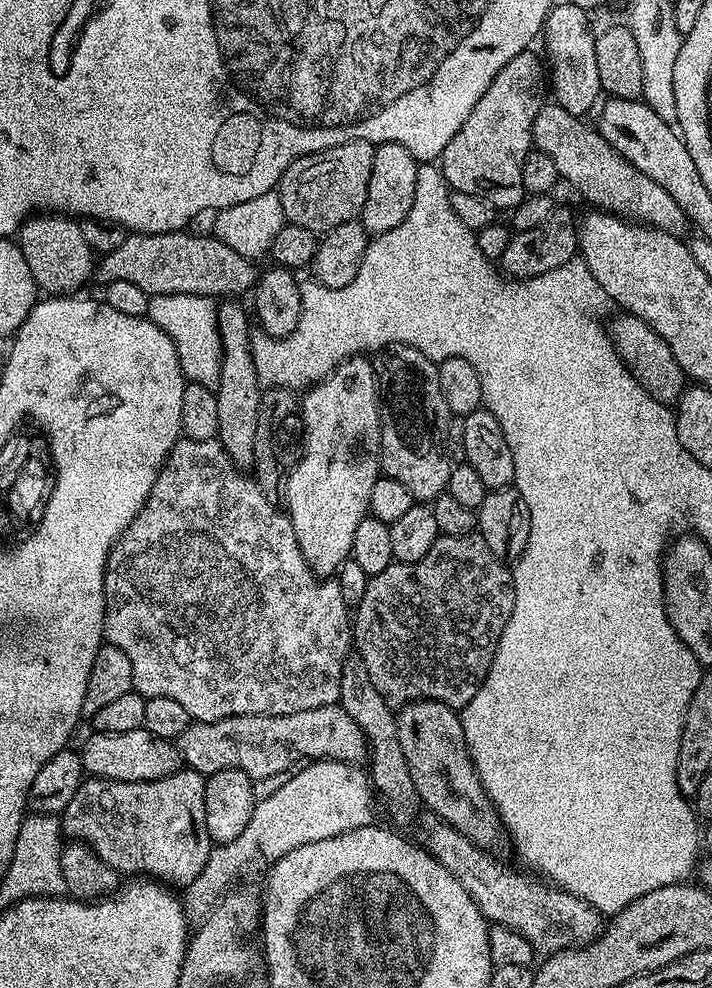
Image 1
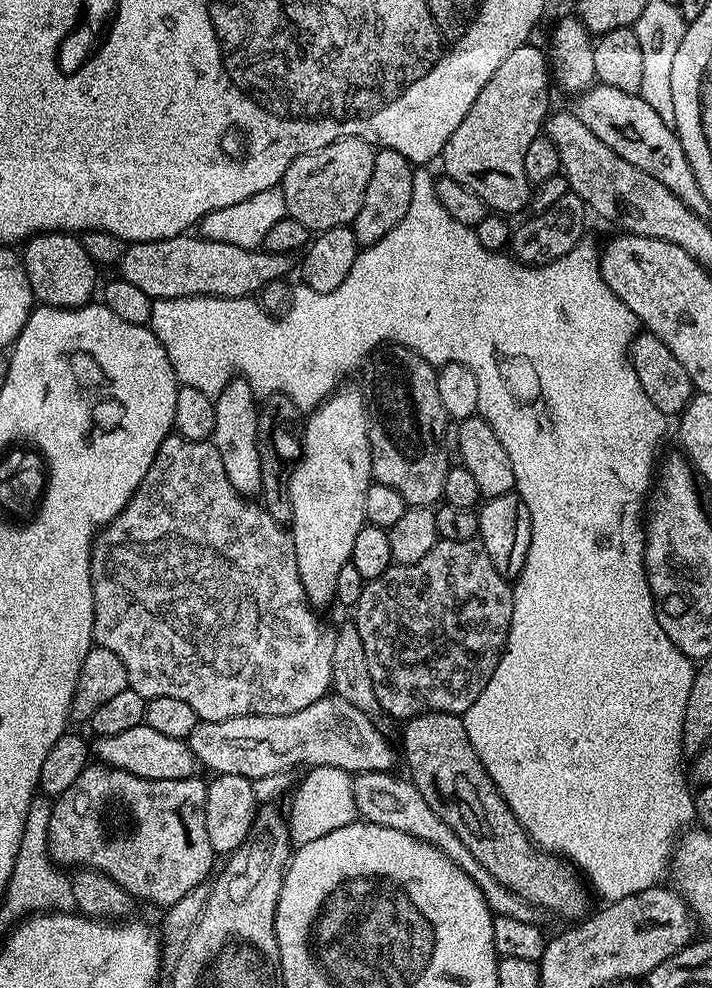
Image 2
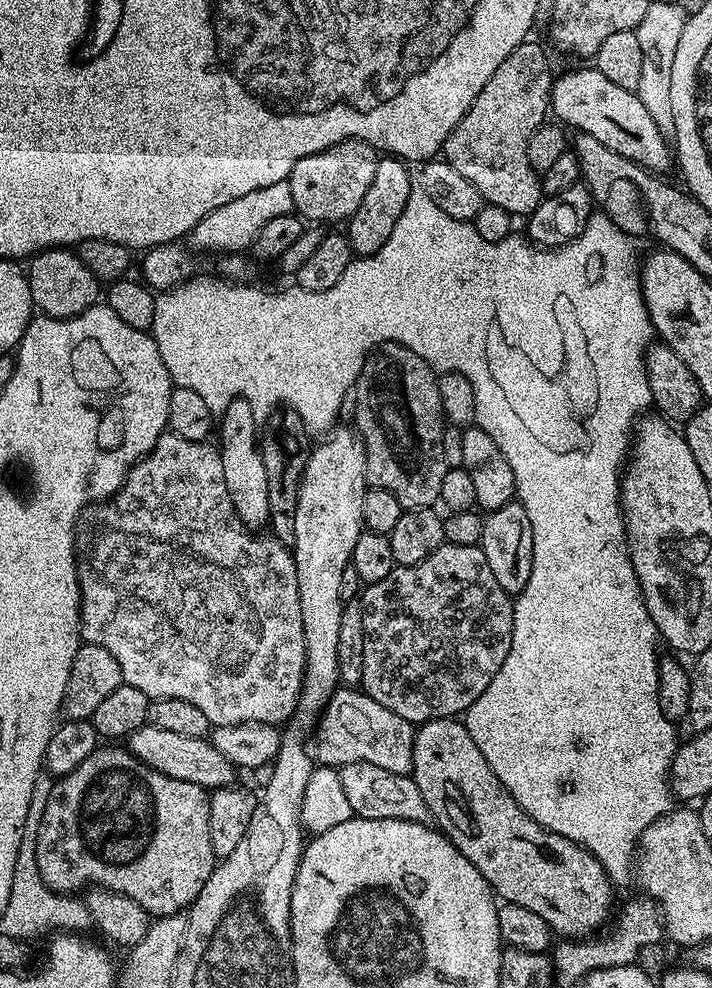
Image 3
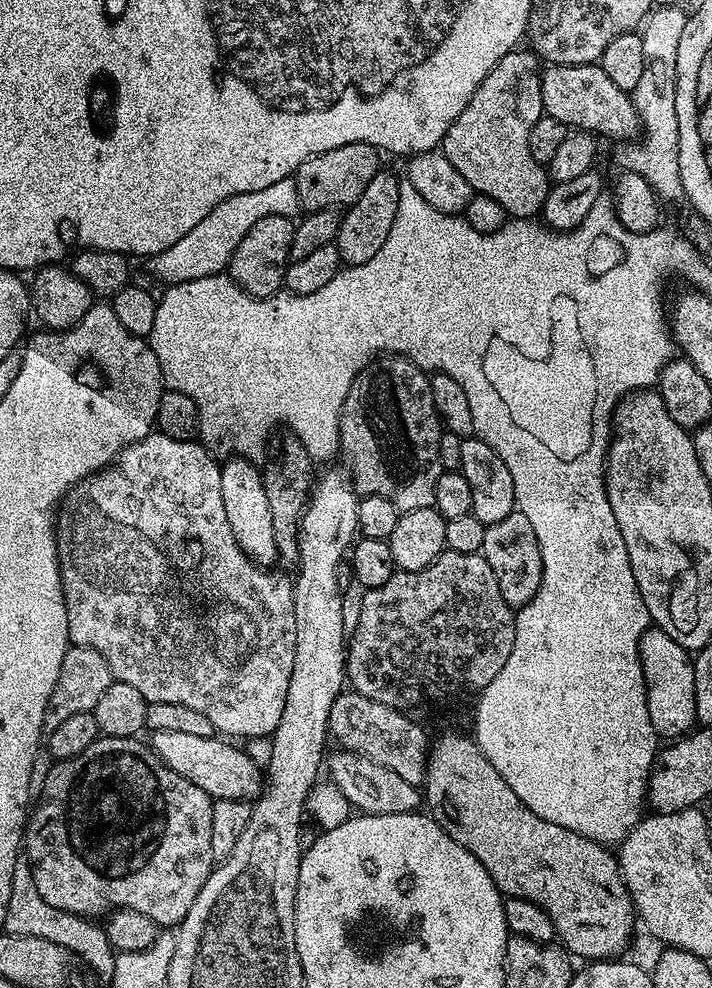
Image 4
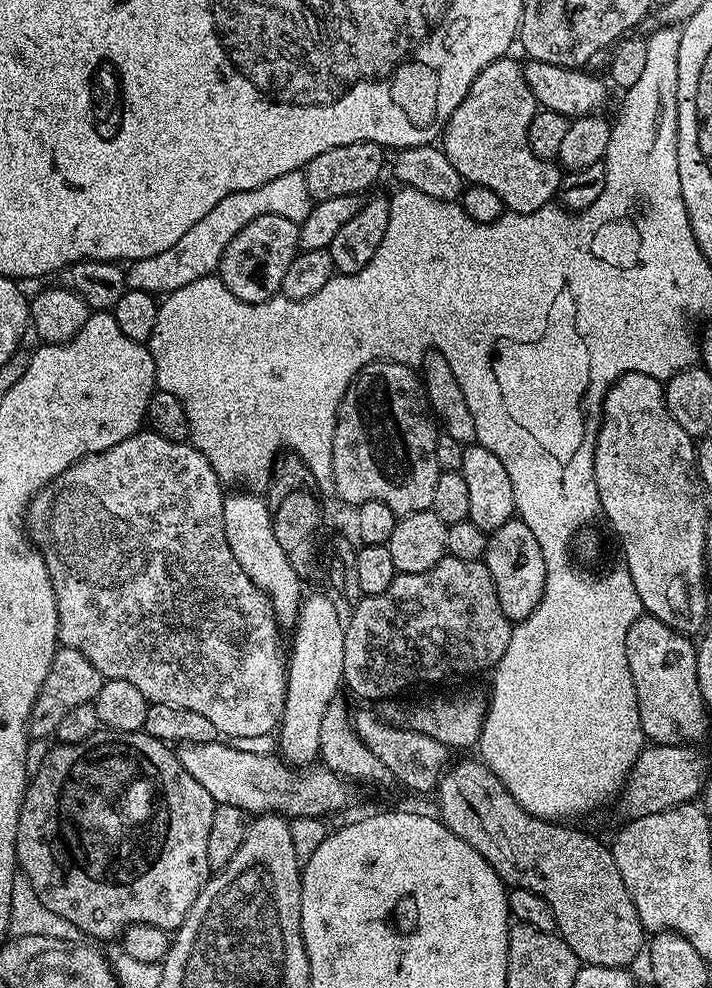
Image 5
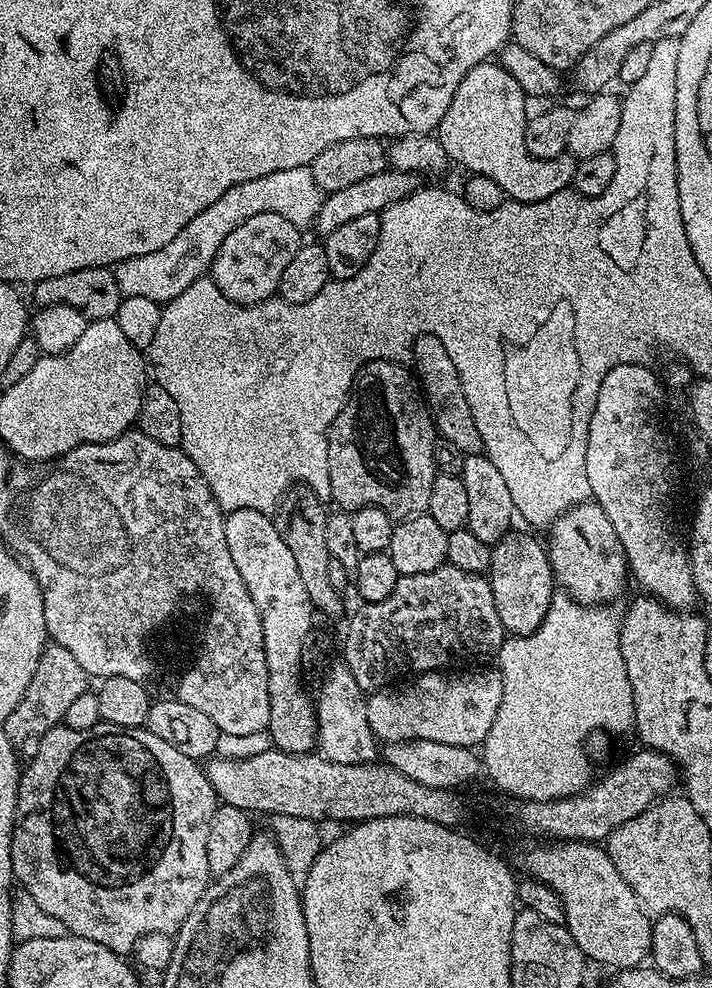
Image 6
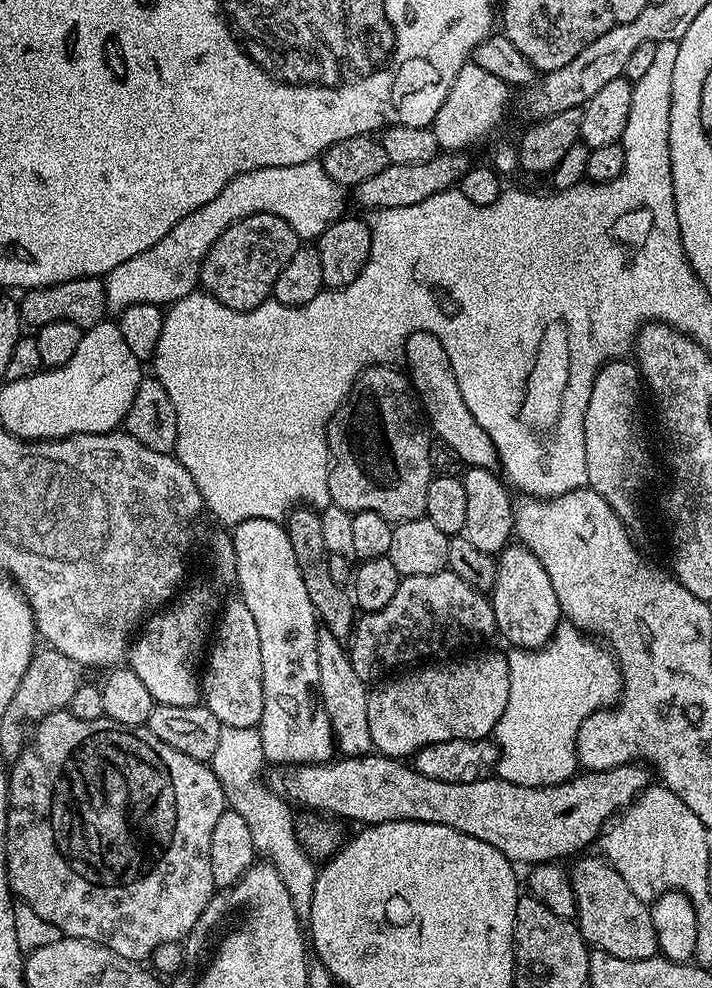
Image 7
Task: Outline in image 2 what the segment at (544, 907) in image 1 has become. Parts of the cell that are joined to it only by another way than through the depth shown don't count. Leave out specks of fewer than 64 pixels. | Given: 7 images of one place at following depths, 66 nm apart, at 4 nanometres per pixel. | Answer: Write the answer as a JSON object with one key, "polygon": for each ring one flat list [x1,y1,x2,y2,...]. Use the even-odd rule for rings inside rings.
{"polygon":[[386,771,361,772,352,776,354,802,359,819,370,824,386,826,390,830,402,830,438,850,442,850,442,854,446,854,446,858,450,858,450,862,457,864,479,886,486,898,488,908,493,914,535,921,537,909,526,903,518,894,514,894,514,890,502,886,502,882,498,882,494,878,494,874,490,874,490,870,486,870,486,866,482,866,482,862,478,862,478,858,474,858,474,854,470,854,470,850,466,850,462,838,458,838,458,834,454,834,454,830,450,830,450,826,446,826,446,822,442,822,442,818,438,818,438,814,434,814,434,810,430,810,430,802,426,802,426,798,422,798,420,791,412,785,411,779,405,778,403,775,401,775,402,777,392,775,391,771]]}

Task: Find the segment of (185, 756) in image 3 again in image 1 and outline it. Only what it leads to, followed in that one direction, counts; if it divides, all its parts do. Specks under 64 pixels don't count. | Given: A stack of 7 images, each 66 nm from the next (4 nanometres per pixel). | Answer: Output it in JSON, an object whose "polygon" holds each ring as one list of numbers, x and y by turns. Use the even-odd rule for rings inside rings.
{"polygon":[[144,728,130,730,126,734,93,731,91,735,84,748,79,749,80,761,89,777,118,782,146,782,161,780,181,771,179,747,173,741,158,738,158,734,150,734]]}

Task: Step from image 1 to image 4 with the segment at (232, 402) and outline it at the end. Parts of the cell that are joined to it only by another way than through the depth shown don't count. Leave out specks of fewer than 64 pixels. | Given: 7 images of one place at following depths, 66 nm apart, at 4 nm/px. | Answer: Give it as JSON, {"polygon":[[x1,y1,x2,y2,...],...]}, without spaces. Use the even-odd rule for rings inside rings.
{"polygon":[[228,458,223,461,222,474,222,507,226,509,226,522,234,530,238,546,250,559,261,566,272,566,277,563,278,555,274,542,273,519,270,516,269,499,266,498,264,477,261,469,251,460]]}

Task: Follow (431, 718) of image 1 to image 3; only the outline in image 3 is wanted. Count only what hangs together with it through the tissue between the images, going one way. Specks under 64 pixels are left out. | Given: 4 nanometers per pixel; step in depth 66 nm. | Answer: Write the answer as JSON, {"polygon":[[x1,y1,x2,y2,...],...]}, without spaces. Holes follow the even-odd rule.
{"polygon":[[463,719,428,720,416,728,410,775,422,798,426,798,435,827,476,867,478,874,486,878,493,893,503,903,521,904,526,906,526,910,534,910,534,914,546,918,553,933,560,938,588,938,609,923,614,912,614,885,602,862,598,862,598,858,594,858,594,854,581,844,546,830,534,822,534,818,530,818,522,806,518,806,510,790,502,786,498,774,490,770,490,762,482,758,482,750,474,746,474,738,470,738,470,730]]}

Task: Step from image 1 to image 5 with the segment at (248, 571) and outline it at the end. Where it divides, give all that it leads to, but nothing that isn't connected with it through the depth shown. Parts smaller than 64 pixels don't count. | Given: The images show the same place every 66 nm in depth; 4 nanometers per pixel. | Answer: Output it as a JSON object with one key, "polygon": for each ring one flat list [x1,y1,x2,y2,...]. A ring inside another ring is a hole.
{"polygon":[[141,430,118,442,118,446,110,446,110,450,84,456,71,464,57,480,47,484,28,505,26,535,36,545,48,567,58,606,60,644,63,647,78,650,78,654,86,654,86,658,94,662,105,680,121,680,130,682,130,686,138,686,138,691,148,699,149,704,194,710,194,714,202,714,202,718,208,719,210,726,214,726,224,738,255,738,257,734,275,733,280,715,284,712,288,685,286,648,280,645,282,628,268,596,258,586,254,586,250,574,238,566,238,558,234,558,230,542,226,542,222,514,225,495,218,474,214,474,210,462,206,462,204,455,193,448,191,443,162,438,151,430]]}

